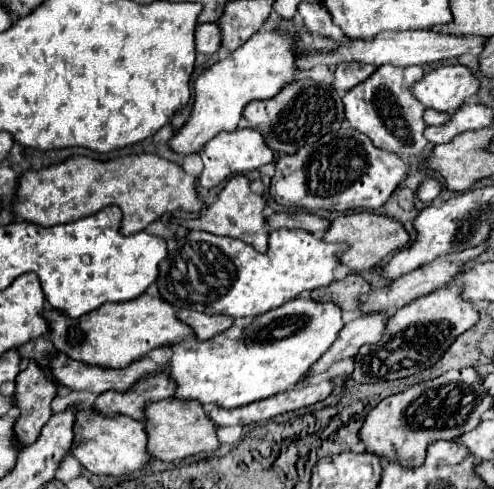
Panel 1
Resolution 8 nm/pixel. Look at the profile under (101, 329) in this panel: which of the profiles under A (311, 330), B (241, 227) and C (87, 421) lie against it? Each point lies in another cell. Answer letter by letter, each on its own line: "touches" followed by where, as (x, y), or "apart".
A: touches (183, 339)
B: apart
C: apart

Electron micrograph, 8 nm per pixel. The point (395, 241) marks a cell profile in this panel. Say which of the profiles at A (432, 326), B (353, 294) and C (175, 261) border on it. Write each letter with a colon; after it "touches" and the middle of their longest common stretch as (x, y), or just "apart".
A: apart
B: touches (357, 272)
C: touches (337, 242)

